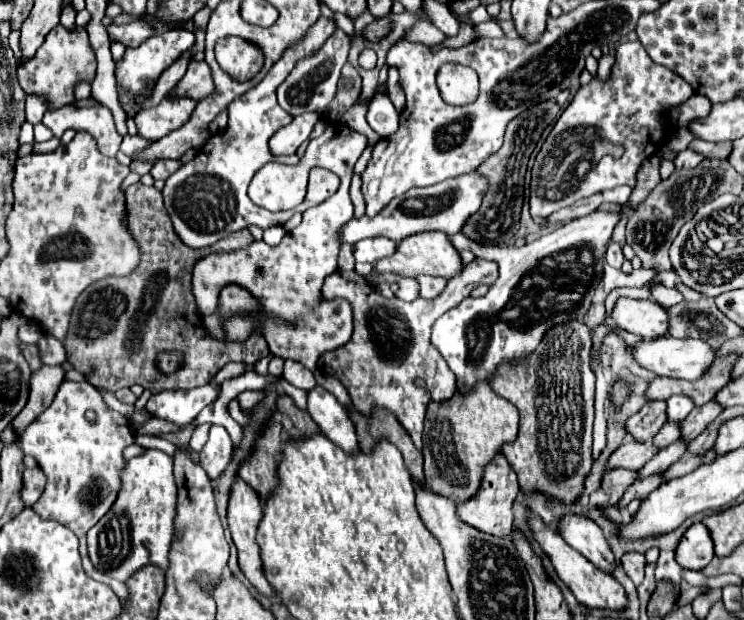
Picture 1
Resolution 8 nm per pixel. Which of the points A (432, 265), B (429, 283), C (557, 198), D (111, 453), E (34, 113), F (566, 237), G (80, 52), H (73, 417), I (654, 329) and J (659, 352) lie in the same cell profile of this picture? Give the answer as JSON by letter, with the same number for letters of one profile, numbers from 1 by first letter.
{"A":1,"B":2,"C":3,"D":4,"E":5,"F":6,"G":7,"H":4,"I":8,"J":9}

